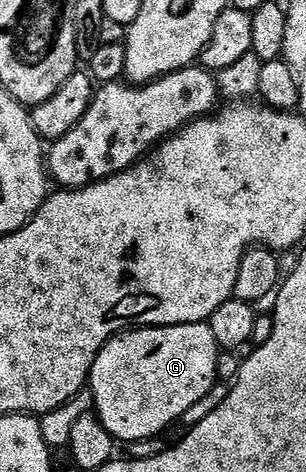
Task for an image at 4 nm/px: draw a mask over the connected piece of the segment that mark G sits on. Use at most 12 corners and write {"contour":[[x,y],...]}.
{"contour":[[211,323],[122,332],[92,363],[94,415],[148,440],[218,383]]}

